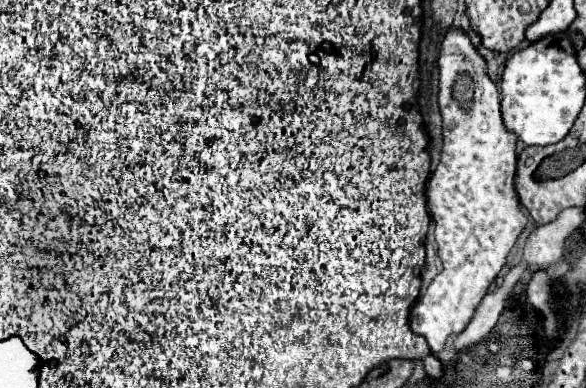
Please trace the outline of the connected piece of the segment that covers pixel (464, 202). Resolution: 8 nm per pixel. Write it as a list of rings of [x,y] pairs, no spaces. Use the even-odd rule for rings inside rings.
[[[448,28],[440,46],[438,68],[444,148],[440,164],[428,182],[426,196],[436,222],[436,244],[444,270],[432,280],[426,296],[416,300],[410,314],[412,331],[426,336],[436,354],[444,350],[448,336],[460,334],[472,320],[528,222],[514,190],[516,136],[506,132],[500,116],[498,88],[486,74],[486,60],[462,28]],[[462,72],[468,72],[474,80],[474,98],[468,112],[450,94],[456,76]]]

